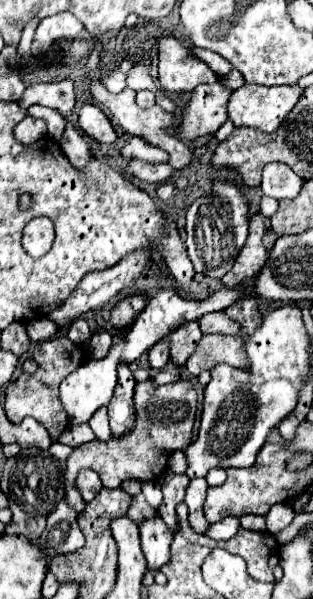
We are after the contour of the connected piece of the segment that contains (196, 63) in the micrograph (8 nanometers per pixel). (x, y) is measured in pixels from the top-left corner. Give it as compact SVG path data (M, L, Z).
M161 36L159 38L159 84L165 92L193 92L195 86L199 84L213 84L217 82L219 76L201 60L197 60L189 48L179 42L175 36Z

